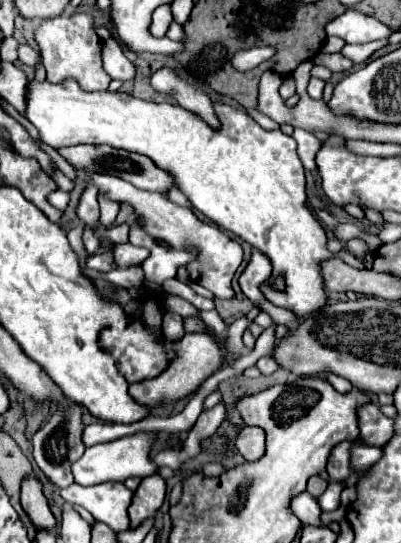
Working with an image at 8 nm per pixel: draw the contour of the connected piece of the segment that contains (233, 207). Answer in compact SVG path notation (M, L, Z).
M31 80L27 84L27 120L39 130L43 142L47 142L49 146L53 148L63 148L63 146L75 146L75 144L109 144L113 148L121 148L121 150L129 150L129 152L139 152L139 154L145 154L149 156L159 168L167 170L169 174L175 176L175 182L179 186L179 190L193 202L193 206L203 212L209 220L213 220L217 226L237 234L239 238L243 238L245 242L249 242L253 248L261 250L263 254L267 254L273 262L273 276L277 274L283 274L285 276L285 282L287 282L287 288L285 292L277 292L269 286L269 282L265 282L261 286L261 292L265 294L265 298L273 304L273 306L281 306L281 308L289 308L295 316L309 316L317 310L321 310L327 302L327 296L325 296L325 288L323 288L323 276L319 272L319 262L325 258L333 258L337 254L331 254L327 250L327 236L325 236L325 230L323 226L319 224L319 220L315 218L315 214L311 212L311 208L307 206L307 194L305 194L305 168L297 156L297 144L291 136L285 136L281 130L263 130L243 108L235 108L235 106L229 106L229 104L223 104L223 102L213 102L213 108L215 108L215 116L219 118L221 122L221 128L215 130L211 126L207 126L207 122L203 122L197 114L191 114L189 110L181 108L181 106L173 106L173 104L155 104L155 102L145 102L145 100L139 100L131 94L123 94L123 92L85 92L77 86L75 80L65 80L61 84L51 84L51 82L37 82L37 80Z

